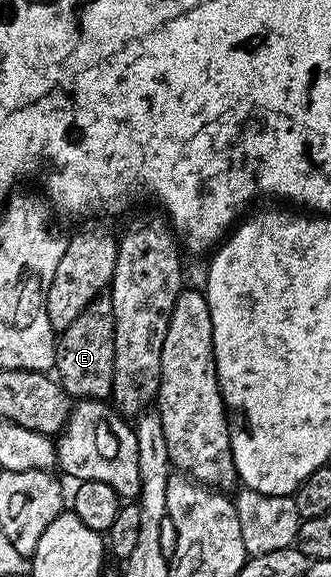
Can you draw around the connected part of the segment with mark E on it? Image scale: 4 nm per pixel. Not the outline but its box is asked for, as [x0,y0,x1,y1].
[55,295,115,401]

